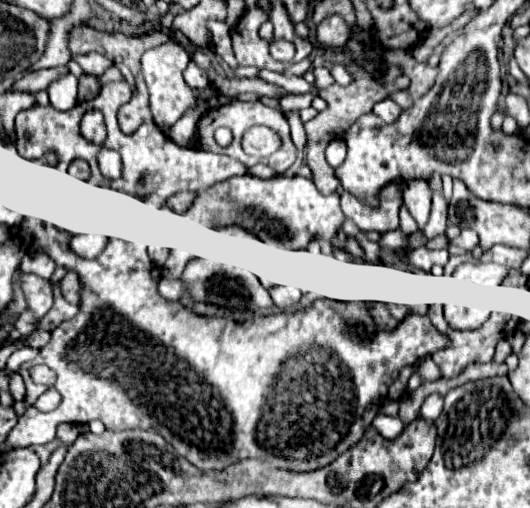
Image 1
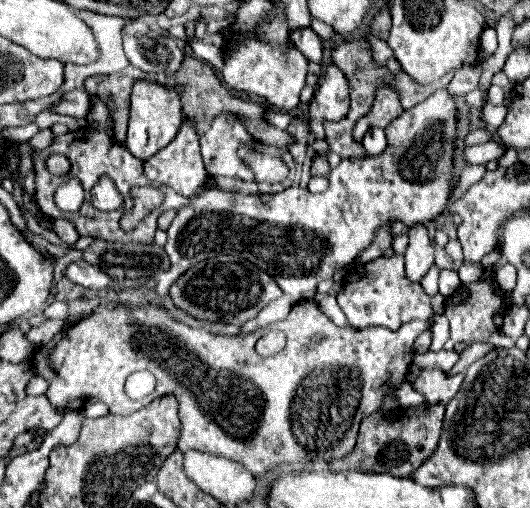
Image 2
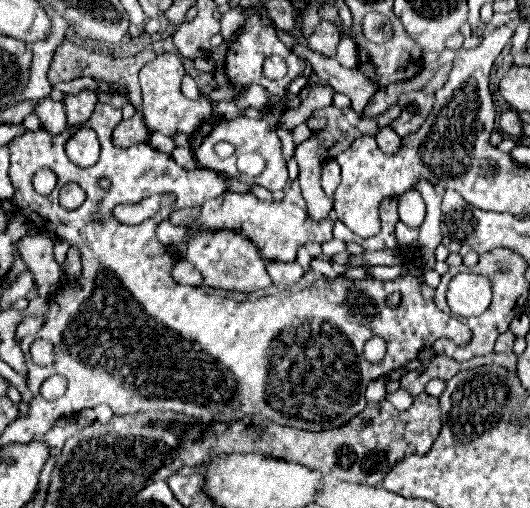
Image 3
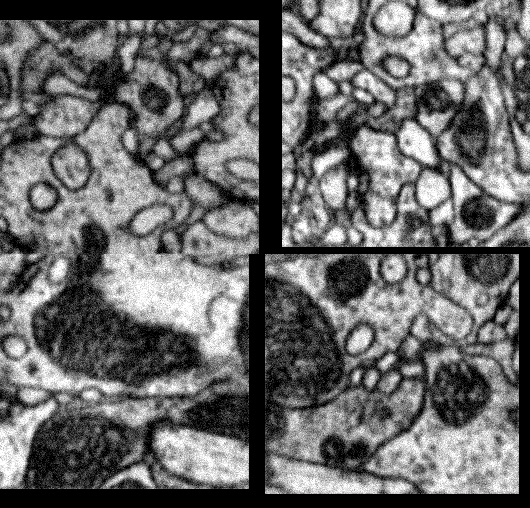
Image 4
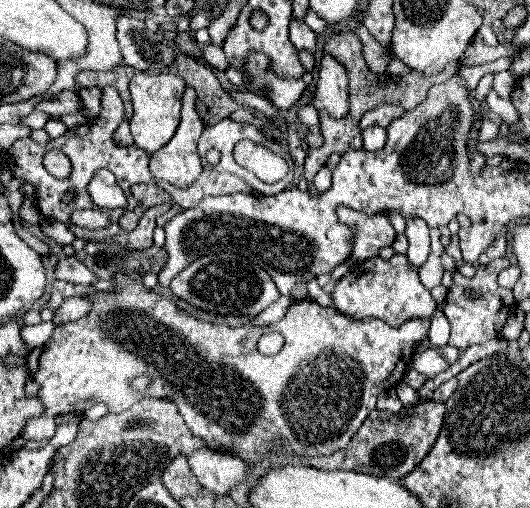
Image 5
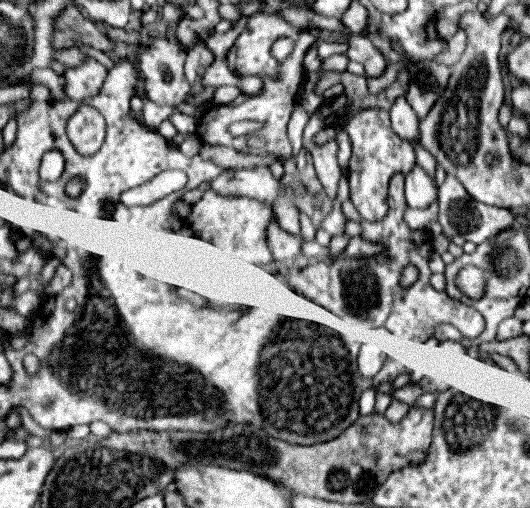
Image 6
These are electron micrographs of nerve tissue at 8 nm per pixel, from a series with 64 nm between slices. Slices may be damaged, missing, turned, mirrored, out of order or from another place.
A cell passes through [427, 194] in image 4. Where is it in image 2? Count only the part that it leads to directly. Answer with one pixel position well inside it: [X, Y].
[420, 257]

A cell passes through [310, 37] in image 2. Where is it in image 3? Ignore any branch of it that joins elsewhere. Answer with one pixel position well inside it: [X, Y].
[282, 14]

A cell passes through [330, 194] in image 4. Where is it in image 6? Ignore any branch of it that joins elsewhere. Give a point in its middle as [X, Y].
[326, 159]

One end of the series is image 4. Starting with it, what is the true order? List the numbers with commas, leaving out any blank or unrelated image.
4, 6, 3, 1, 5, 2

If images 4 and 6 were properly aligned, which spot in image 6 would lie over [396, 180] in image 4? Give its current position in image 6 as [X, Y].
[389, 165]

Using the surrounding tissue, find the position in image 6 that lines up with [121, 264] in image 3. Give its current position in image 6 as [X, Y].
[114, 283]

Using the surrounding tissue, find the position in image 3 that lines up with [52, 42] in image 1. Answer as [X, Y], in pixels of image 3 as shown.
[42, 73]

